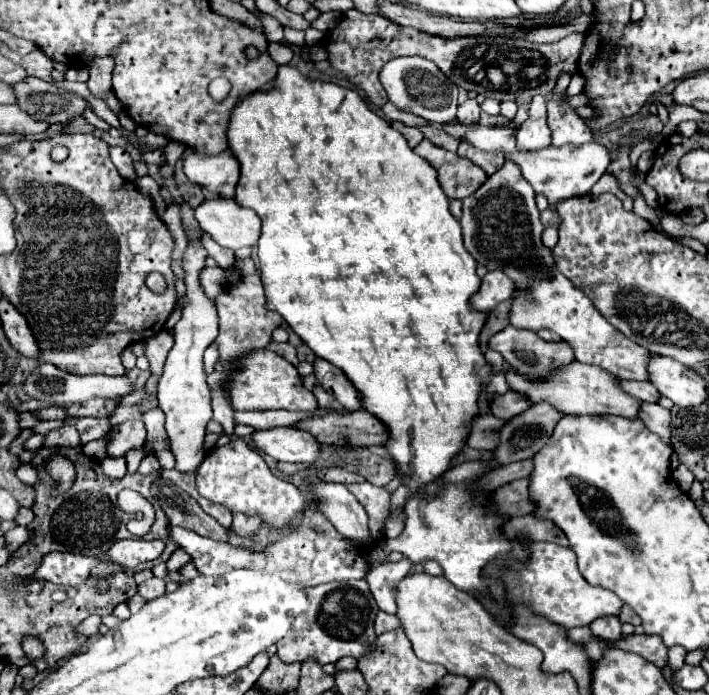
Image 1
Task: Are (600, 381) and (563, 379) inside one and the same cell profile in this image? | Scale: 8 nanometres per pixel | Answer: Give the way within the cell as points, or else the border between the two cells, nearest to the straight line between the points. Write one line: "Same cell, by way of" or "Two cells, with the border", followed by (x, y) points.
Same cell, by way of (589, 371)

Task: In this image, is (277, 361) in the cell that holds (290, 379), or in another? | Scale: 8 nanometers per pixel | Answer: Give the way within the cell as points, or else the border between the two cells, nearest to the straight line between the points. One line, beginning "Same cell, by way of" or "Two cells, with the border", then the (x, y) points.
Same cell, by way of (280, 372)

